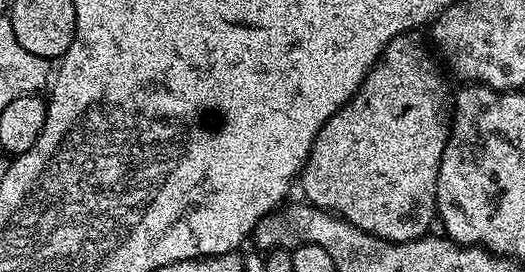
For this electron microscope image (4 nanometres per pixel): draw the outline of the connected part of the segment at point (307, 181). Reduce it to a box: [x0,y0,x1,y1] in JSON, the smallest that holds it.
[299,29,451,242]

